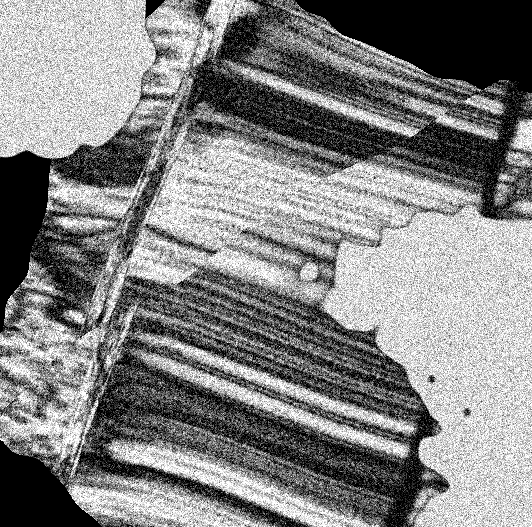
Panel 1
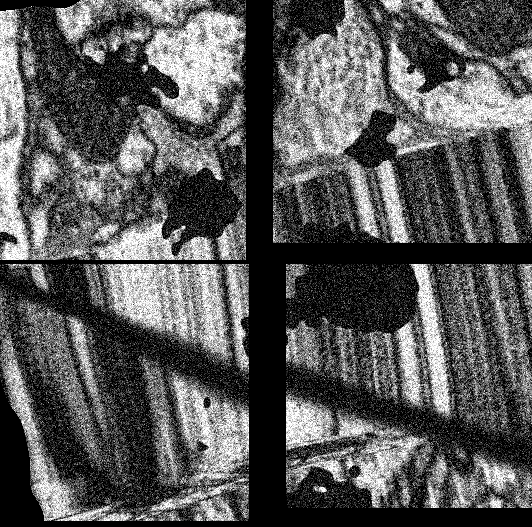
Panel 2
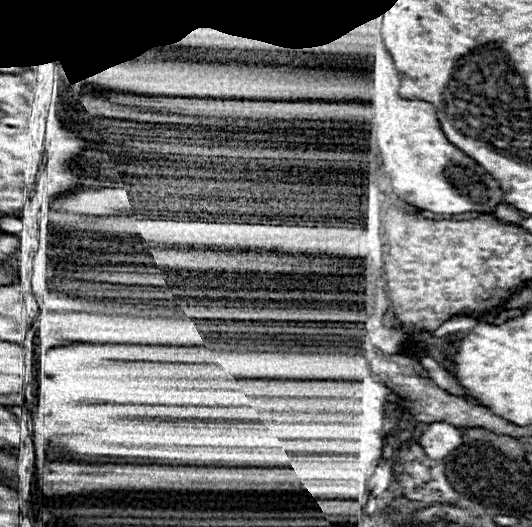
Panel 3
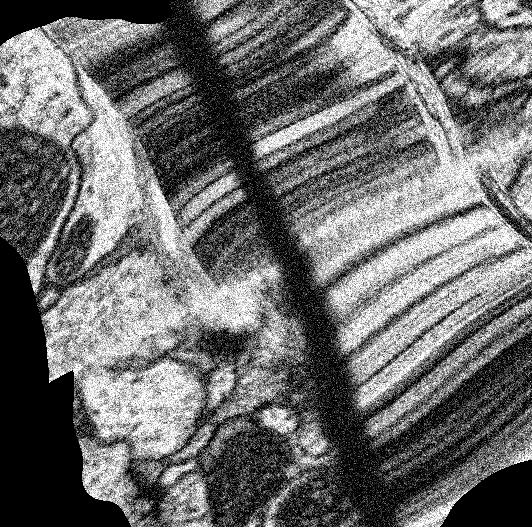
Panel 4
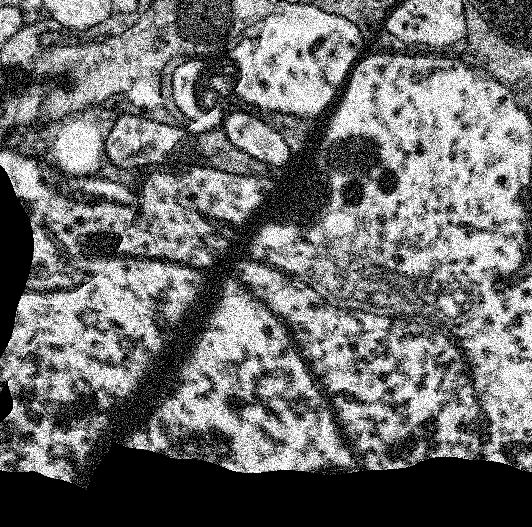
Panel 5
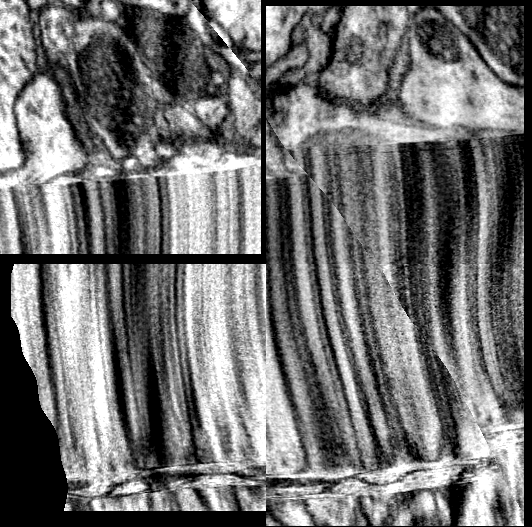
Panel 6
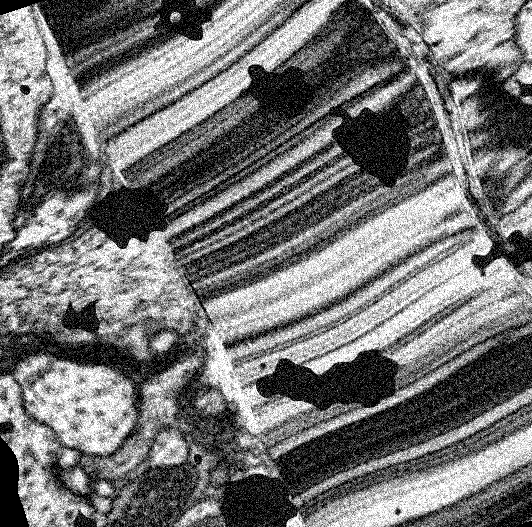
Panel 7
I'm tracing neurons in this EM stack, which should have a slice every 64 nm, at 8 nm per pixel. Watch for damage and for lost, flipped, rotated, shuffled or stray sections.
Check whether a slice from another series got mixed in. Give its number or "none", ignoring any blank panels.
5

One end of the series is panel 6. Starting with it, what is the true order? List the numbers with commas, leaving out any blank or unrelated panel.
6, 4, 3, 2, 1, 7

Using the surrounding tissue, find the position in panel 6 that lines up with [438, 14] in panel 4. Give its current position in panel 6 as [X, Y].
[487, 515]

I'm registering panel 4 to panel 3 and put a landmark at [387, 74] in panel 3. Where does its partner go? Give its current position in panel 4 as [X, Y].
[86, 93]

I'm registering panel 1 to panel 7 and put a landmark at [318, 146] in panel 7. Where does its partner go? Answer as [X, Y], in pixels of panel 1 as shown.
[248, 368]

